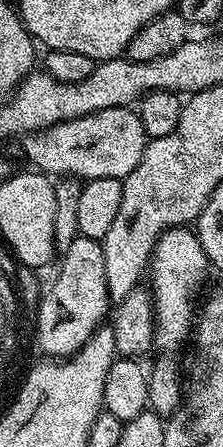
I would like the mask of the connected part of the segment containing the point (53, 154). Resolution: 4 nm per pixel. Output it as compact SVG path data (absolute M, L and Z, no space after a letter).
M113 107L76 117L35 131L23 138L22 151L33 170L47 177L73 177L79 181L112 177L123 180L140 165L148 136L137 110Z

